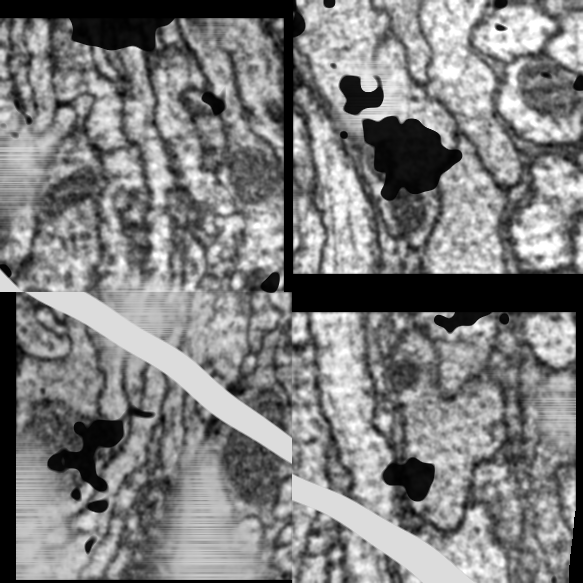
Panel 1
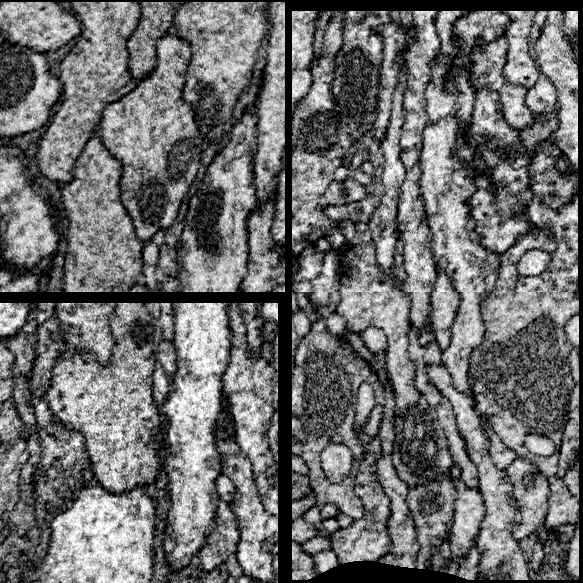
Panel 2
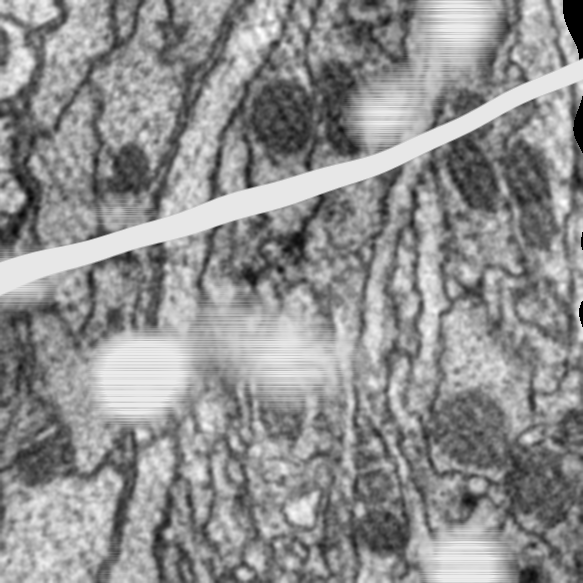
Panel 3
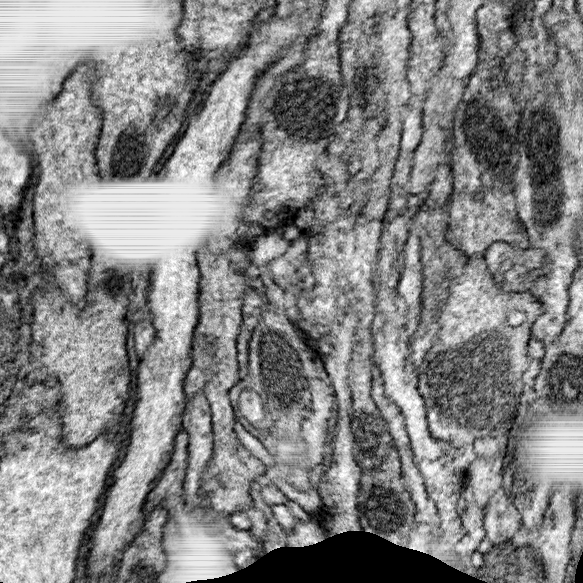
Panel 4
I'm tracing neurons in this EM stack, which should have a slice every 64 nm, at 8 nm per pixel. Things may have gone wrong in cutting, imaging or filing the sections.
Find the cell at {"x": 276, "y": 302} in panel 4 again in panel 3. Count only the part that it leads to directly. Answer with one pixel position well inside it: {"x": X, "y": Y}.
{"x": 302, "y": 318}

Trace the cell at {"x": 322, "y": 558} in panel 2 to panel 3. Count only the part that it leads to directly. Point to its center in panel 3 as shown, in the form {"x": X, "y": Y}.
{"x": 254, "y": 556}

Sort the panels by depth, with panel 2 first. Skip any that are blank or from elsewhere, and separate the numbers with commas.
2, 1, 4, 3

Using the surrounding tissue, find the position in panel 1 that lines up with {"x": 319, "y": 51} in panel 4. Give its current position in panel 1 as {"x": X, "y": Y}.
{"x": 241, "y": 122}

